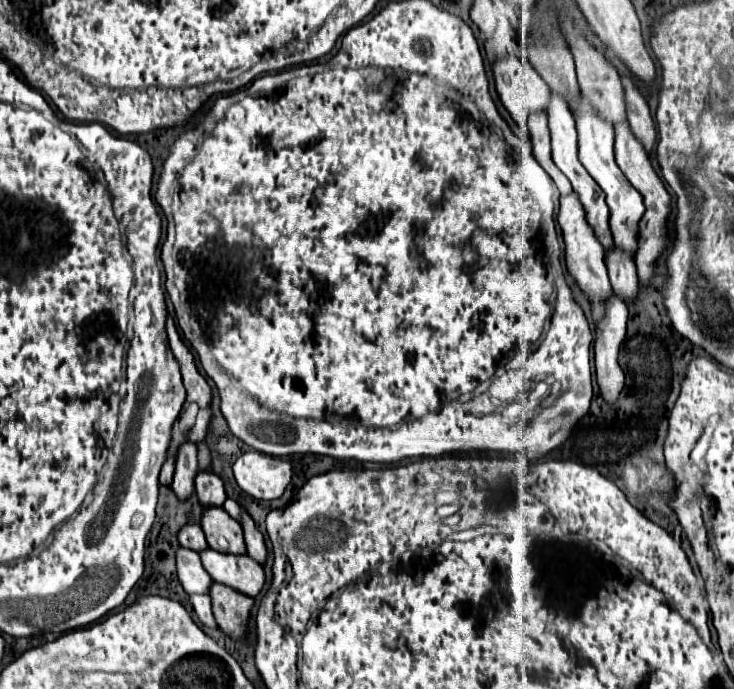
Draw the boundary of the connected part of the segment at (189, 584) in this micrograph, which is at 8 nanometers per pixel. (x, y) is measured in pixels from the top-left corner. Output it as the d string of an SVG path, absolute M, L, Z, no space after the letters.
M179 548L177 552L177 574L187 594L207 594L211 590L211 576L205 572L201 558L193 550Z

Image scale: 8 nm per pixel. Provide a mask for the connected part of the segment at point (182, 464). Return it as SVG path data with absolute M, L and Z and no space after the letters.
M185 442L177 454L173 492L179 500L187 500L195 492L195 476L197 476L197 446L193 442Z

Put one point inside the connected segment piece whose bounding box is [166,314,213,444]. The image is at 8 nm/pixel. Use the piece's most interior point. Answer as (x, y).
(198, 391)

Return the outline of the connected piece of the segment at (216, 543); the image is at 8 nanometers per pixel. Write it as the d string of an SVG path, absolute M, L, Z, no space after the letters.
M205 508L201 518L201 528L205 532L207 544L213 550L229 554L245 554L243 530L237 520L233 520L223 508Z

